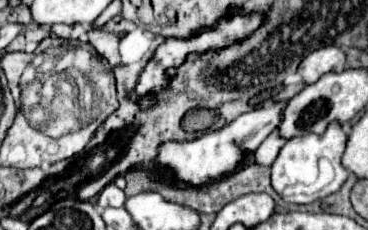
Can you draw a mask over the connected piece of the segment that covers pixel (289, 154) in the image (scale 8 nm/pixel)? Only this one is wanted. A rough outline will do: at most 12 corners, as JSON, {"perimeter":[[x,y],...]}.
{"perimeter":[[347,133],[289,139],[271,185],[285,203],[307,205],[339,191]]}

